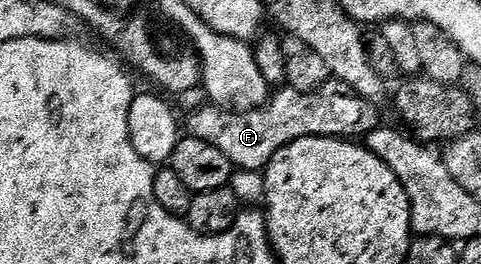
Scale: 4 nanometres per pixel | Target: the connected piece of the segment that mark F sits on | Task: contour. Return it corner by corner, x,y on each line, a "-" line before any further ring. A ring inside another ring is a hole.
333,78
315,92
298,92
295,88
283,87
275,91
261,108
251,108
249,112
205,107
196,109
184,120
185,131
204,142
212,142
216,150
224,150
235,169
244,172
262,172
277,152
300,138
365,138
380,126
379,105
356,94
352,86

